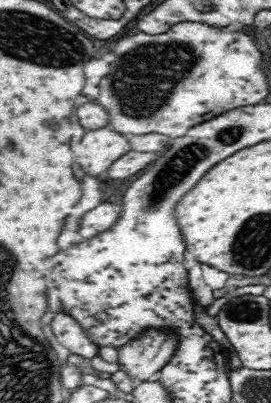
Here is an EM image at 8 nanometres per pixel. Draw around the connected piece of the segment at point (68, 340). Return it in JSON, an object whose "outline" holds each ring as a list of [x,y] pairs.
{"outline":[[[58,313],[52,320],[52,330],[57,342],[70,350],[72,355],[82,355],[91,359],[96,354],[99,354],[98,345],[92,339],[88,339],[86,330],[72,315]]]}

